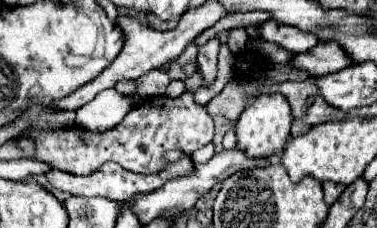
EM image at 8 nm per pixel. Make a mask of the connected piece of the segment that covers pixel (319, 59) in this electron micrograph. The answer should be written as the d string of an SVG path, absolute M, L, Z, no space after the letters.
M317 45L315 49L311 49L307 53L295 55L295 59L291 63L309 71L311 77L335 73L335 71L341 71L341 69L353 65L353 61L349 61L349 53L345 53L345 49L341 49L341 45Z

